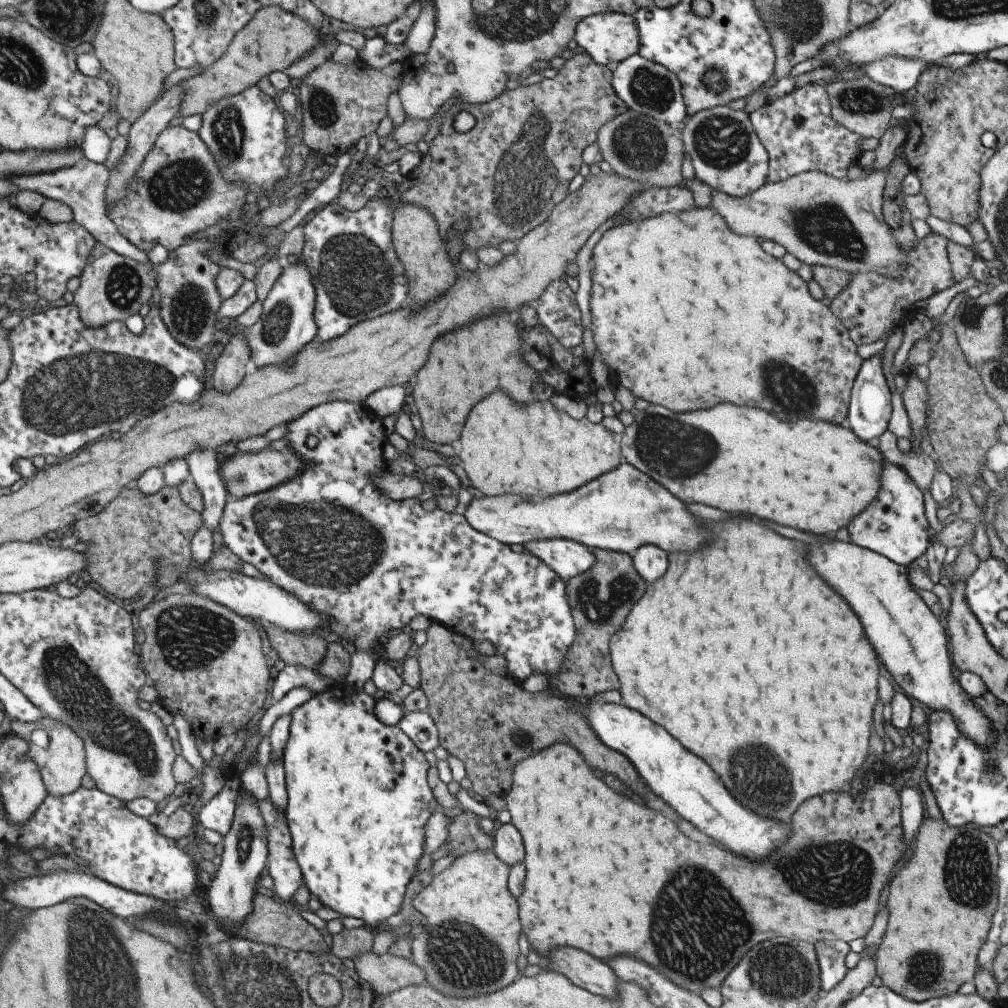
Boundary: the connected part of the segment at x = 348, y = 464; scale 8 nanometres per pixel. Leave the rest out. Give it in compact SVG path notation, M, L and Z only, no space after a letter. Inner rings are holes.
M347 401L326 402L307 409L301 416L287 423L283 437L288 445L289 452L302 459L302 467L290 479L284 480L264 491L245 495L233 502L224 504L221 520L218 522L219 534L222 536L223 546L227 547L242 562L248 562L263 576L267 576L270 582L283 589L285 592L296 596L303 604L310 605L317 613L324 613L329 620L326 622L330 638L339 639L341 642L351 642L355 651L350 655L350 667L345 676L347 686L356 690L362 688L363 683L370 678L374 669L373 648L383 644L388 630L397 630L408 624L409 620L417 614L426 616L431 622L439 623L447 627L451 632L467 637L474 644L480 640L489 640L496 648L496 654L505 658L507 674L513 675L519 681L525 680L532 672L547 672L549 685L547 690L554 691L553 686L558 674L558 668L562 663L563 655L570 647L574 639L575 627L571 618L570 608L566 595L564 581L553 572L546 564L529 553L512 552L507 545L493 540L490 536L476 531L469 526L462 514L448 513L441 509L426 512L421 509L420 500L417 497L394 501L387 498L374 484L374 479L387 472L388 462L382 455L382 446L387 439L383 424L364 404ZM315 436L318 444L314 448L305 445L305 438Z

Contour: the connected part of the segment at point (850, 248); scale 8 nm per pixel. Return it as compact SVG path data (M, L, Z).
M894 120L892 125L882 134L875 152L875 160L871 164L871 171L863 179L848 181L839 180L824 172L805 171L801 174L786 178L776 183L765 183L755 192L744 197L730 197L729 195L711 190L710 206L721 218L727 222L727 226L735 234L743 236L757 236L765 240L773 240L779 243L789 254L792 254L799 262L820 267L829 267L855 273L875 273L882 277L897 279L908 264L906 256L895 243L895 239L889 231L889 225L883 220L882 194L885 188L885 169L894 158L893 152L898 146L902 146L906 139L907 122Z

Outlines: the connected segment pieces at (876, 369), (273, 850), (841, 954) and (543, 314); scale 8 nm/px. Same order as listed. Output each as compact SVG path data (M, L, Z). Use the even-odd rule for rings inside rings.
M874 353L870 358L863 359L850 390L848 411L845 418L846 426L856 434L856 437L862 443L874 443L876 438L886 430L891 412L890 395L889 389L887 389L887 382L885 382L883 377L883 370L881 369L881 353Z
M268 796L258 800L258 811L266 828L267 872L273 880L270 894L278 901L290 904L304 880L292 851L284 812L278 811Z
M842 940L819 941L813 944L819 969L820 994L831 990L839 984L848 973L845 966L845 956L849 950L849 945Z
M561 278L551 281L545 290L532 302L537 313L539 325L545 329L552 337L563 345L563 348L573 349L581 343L581 334L583 334L583 326L581 326L581 314L577 303L575 303L574 286L572 282Z

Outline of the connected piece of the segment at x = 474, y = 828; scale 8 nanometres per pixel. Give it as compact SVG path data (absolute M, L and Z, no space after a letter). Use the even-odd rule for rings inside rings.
M461 811L448 820L446 855L453 854L457 858L473 851L486 853L492 850L494 842L491 835L479 827L477 818L477 815L469 811Z

